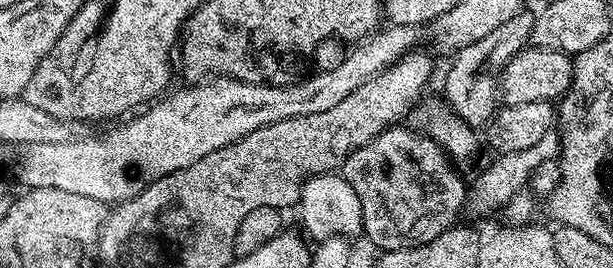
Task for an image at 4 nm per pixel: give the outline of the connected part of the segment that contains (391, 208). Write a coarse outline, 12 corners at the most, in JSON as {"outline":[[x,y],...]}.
{"outline":[[407,125],[341,174],[372,248],[404,251],[456,226],[469,187]]}

